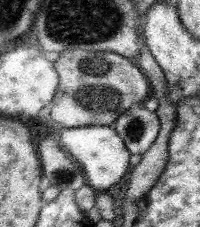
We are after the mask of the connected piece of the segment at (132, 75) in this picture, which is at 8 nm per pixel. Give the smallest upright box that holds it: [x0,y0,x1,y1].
[49,47,151,127]

